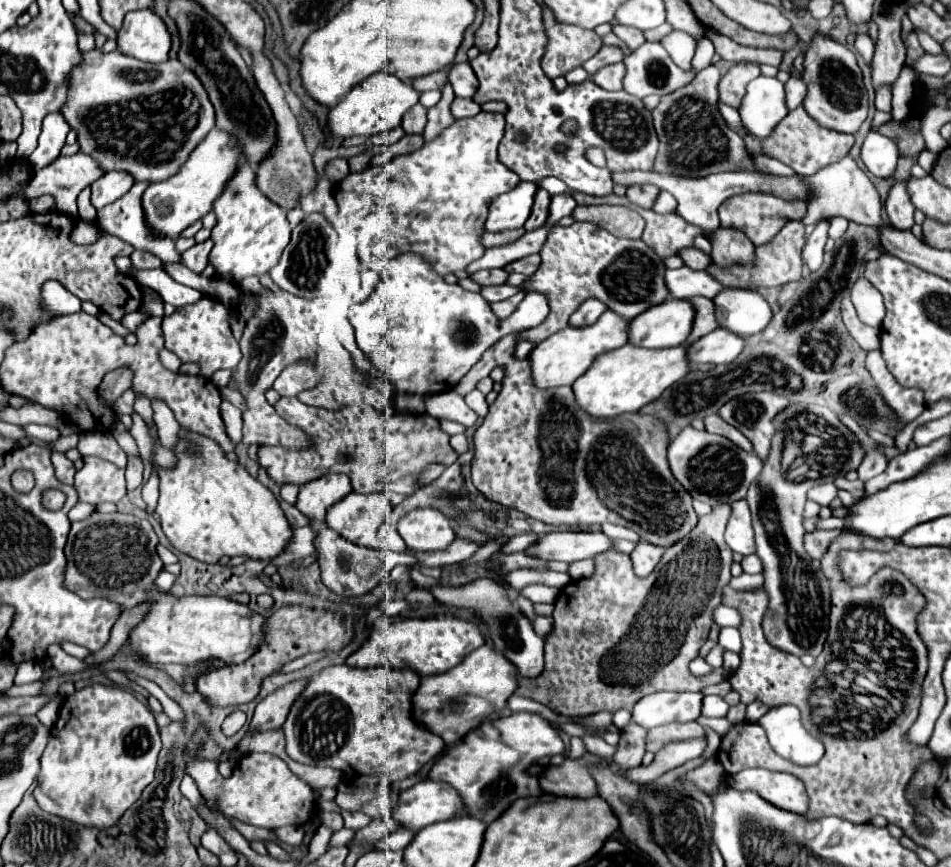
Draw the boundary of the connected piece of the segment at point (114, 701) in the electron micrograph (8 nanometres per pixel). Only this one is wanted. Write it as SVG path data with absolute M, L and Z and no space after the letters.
M87 685L65 697L41 757L35 799L51 815L91 829L119 823L143 789L153 781L161 751L153 713L129 691L109 685Z

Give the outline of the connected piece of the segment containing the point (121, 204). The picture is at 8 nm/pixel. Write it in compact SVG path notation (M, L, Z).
M135 183L129 193L125 193L121 199L117 199L115 203L107 205L105 209L101 209L97 213L97 225L105 231L105 233L111 233L127 243L131 243L133 247L137 249L143 249L143 251L149 251L153 255L157 255L163 263L179 263L181 261L181 255L175 251L175 239L167 239L163 235L157 235L153 231L149 231L149 225L145 221L145 213L143 213L143 205L141 205L141 195L143 191L149 187L151 183Z

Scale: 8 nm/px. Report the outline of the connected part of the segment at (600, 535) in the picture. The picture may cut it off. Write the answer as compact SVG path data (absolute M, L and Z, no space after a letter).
M557 531L541 535L531 555L555 561L581 561L613 549L613 539L603 531Z

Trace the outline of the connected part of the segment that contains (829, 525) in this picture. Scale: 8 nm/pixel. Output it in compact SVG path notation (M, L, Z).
M829 517L829 518L820 518L820 520L816 524L817 529L834 529L839 528L843 529L845 528L845 521L843 518L839 517Z

